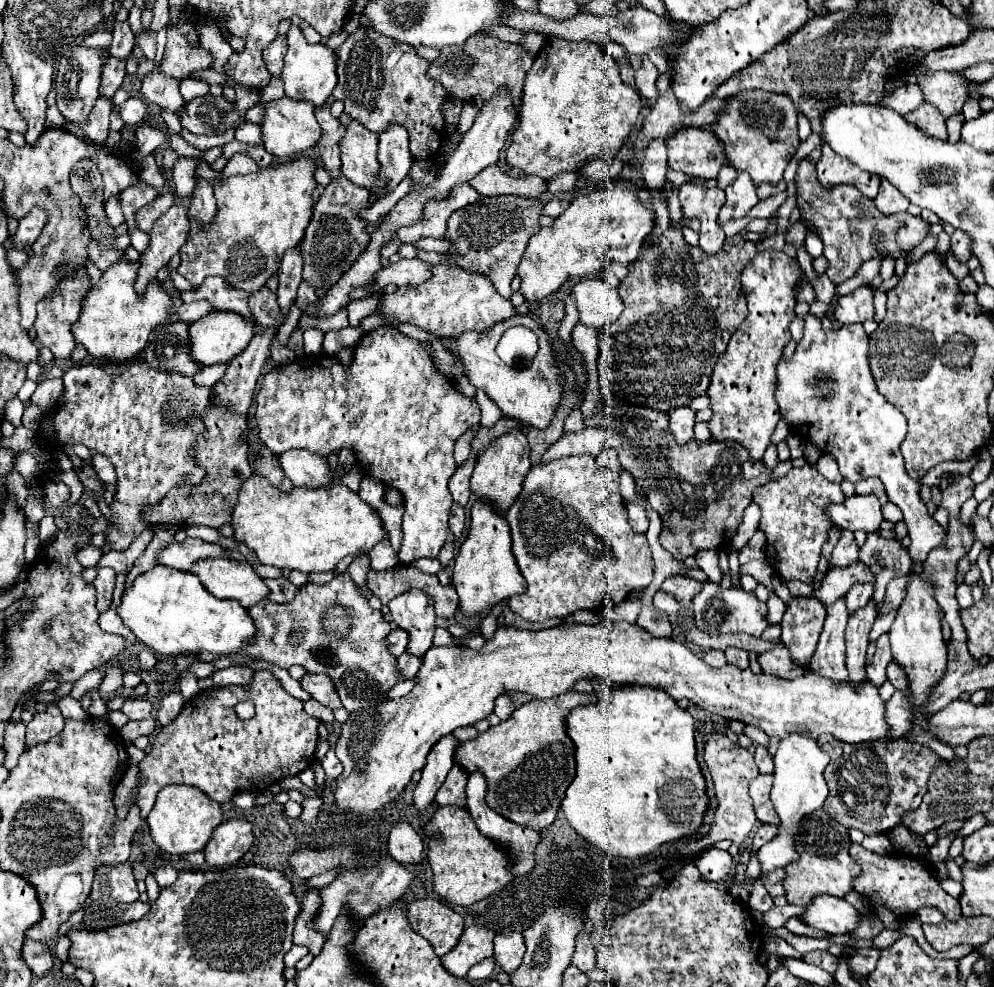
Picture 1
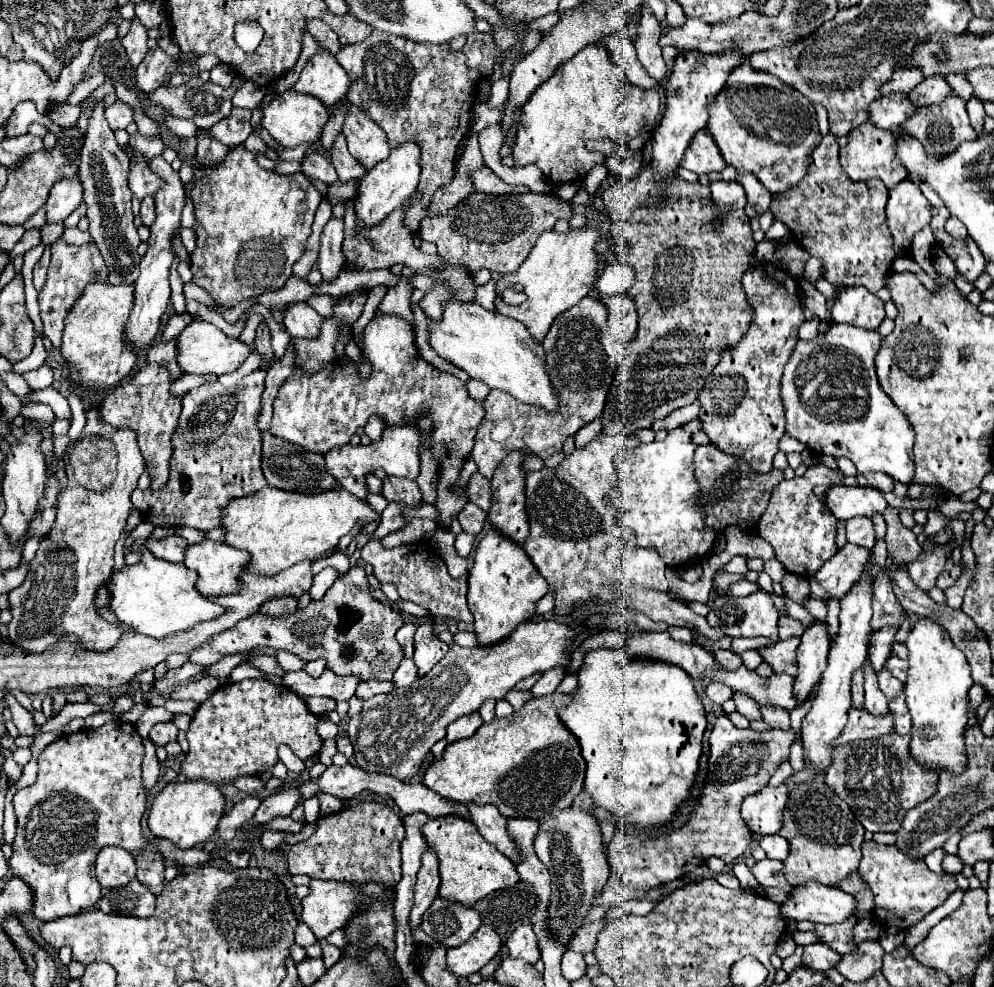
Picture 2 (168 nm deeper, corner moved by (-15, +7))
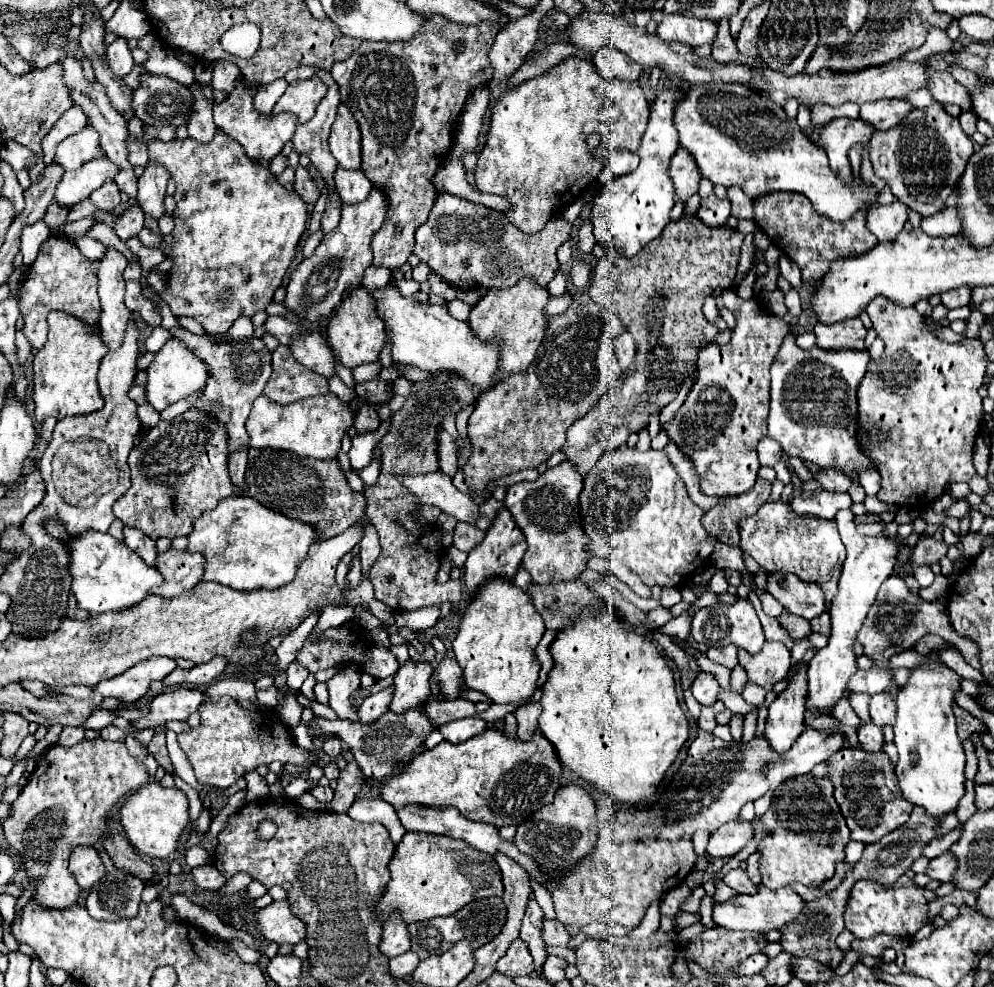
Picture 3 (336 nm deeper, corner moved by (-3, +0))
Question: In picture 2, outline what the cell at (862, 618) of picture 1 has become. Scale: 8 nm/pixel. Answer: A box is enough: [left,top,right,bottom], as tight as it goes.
[863,661,887,715]

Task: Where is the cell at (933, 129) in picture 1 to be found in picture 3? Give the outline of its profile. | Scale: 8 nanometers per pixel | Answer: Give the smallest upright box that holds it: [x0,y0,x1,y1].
[869,104,973,216]

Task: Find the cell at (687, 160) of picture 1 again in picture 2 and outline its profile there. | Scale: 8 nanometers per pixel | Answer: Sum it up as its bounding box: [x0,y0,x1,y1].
[681,129,725,175]

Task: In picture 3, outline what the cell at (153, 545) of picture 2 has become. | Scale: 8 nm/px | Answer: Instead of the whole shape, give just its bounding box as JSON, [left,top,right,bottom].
[123,528,157,566]

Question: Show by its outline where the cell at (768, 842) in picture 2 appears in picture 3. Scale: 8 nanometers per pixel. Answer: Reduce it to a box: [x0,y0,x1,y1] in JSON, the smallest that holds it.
[747,852,761,884]

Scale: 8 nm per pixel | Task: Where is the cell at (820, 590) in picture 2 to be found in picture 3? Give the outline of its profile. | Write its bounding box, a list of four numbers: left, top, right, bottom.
[767,574,827,620]

